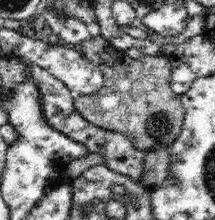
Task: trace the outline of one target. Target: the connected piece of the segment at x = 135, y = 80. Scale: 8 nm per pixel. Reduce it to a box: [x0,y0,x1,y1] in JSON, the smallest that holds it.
[74,35,185,152]

